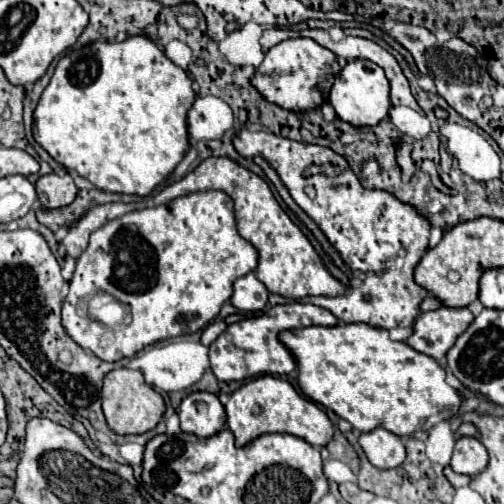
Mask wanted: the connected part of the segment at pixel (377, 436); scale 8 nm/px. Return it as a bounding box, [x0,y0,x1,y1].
[358,427,404,469]

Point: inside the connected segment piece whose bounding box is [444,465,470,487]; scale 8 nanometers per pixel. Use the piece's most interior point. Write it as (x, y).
(457, 480)

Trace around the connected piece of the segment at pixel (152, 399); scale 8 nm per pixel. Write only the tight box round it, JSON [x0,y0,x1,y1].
[102,369,164,435]

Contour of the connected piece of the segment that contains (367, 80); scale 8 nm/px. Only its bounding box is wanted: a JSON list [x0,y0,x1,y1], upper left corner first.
[330,59,392,127]

